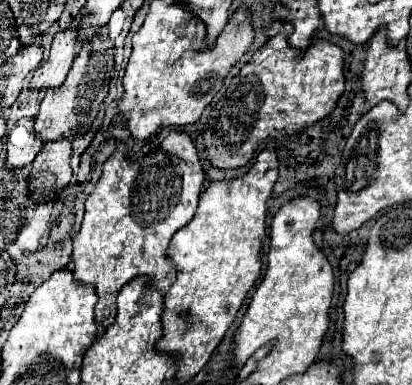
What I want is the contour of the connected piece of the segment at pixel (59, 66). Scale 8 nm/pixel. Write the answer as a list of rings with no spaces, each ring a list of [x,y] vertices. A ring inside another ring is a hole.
[[[71,24],[69,28],[63,28],[59,34],[55,34],[53,38],[53,44],[51,44],[51,54],[49,54],[49,60],[45,60],[33,74],[33,80],[31,80],[31,88],[37,88],[37,90],[43,90],[43,88],[57,88],[75,56],[77,56],[77,24]]]

